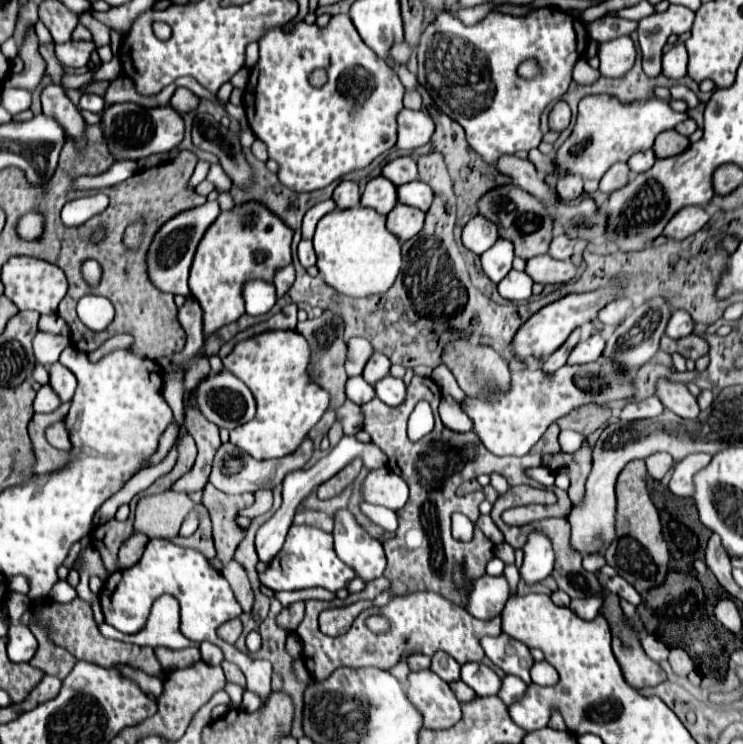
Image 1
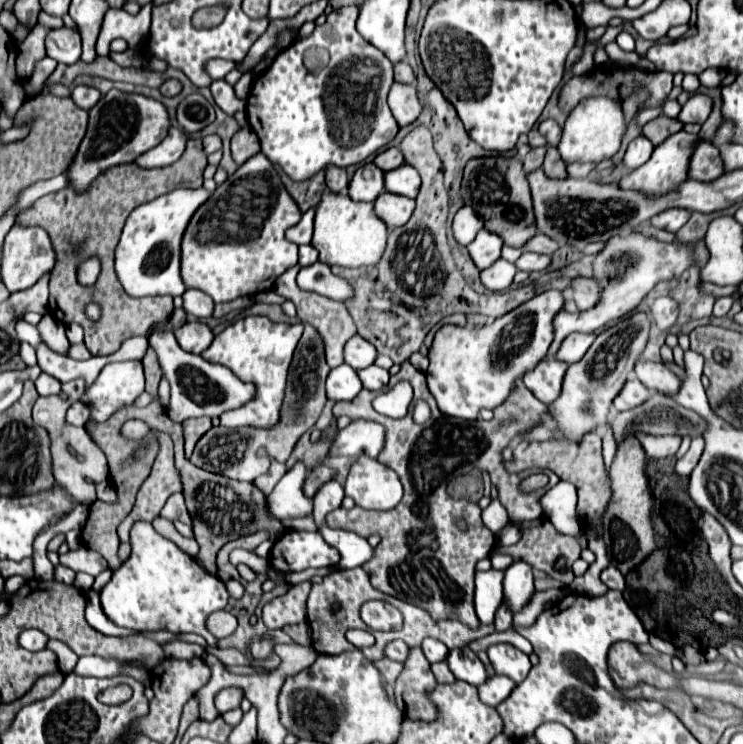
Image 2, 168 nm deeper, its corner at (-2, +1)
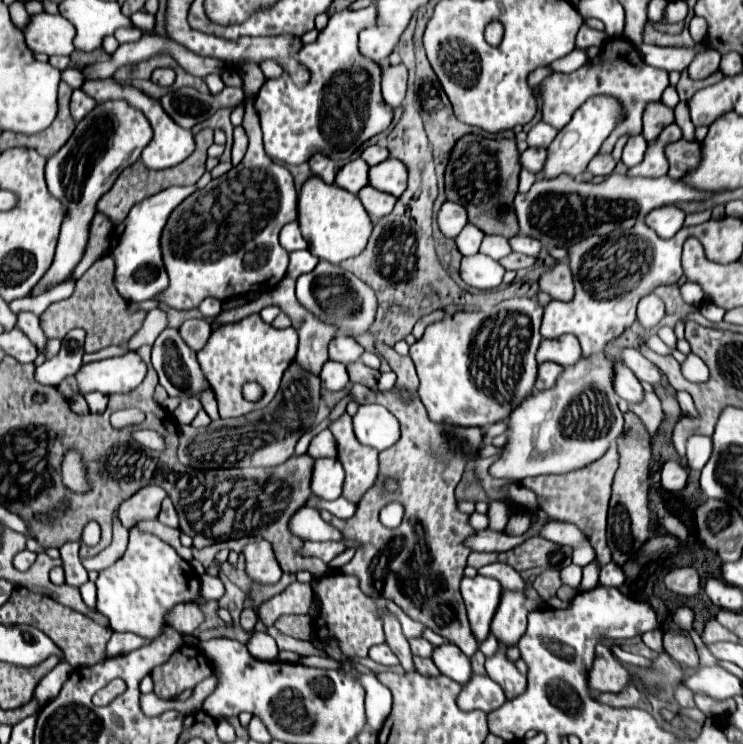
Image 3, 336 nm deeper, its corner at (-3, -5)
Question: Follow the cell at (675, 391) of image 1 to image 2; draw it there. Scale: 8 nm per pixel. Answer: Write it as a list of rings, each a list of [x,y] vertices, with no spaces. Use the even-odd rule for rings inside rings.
[[[638,360],[636,376],[652,392],[660,392],[660,394],[666,394],[666,396],[678,394],[680,386],[682,386],[680,378],[670,368],[666,368],[664,364],[658,364],[658,362]]]

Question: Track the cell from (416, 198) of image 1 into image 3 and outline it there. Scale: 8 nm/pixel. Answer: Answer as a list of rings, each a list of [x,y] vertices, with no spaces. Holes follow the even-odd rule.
[[[387,158],[369,168],[369,184],[379,188],[381,192],[399,196],[407,186],[407,168],[403,162],[395,158]]]

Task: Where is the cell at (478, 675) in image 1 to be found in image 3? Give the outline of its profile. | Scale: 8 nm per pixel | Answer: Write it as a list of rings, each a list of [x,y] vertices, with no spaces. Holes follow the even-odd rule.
[[[441,644],[433,648],[431,660],[435,660],[435,666],[443,676],[449,676],[451,680],[465,684],[471,678],[471,664],[469,658],[463,656],[463,652],[455,644]]]

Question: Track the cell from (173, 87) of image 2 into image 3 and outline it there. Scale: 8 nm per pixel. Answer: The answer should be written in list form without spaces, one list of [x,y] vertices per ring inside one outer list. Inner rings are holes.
[[[157,68],[153,74],[151,74],[151,80],[159,86],[171,86],[173,80],[175,80],[175,72],[171,68]]]

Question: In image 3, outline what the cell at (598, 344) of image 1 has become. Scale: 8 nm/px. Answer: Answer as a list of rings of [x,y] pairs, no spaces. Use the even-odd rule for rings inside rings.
[[[563,334],[553,340],[541,340],[537,350],[537,362],[557,362],[561,366],[571,366],[581,358],[579,340],[573,334]]]

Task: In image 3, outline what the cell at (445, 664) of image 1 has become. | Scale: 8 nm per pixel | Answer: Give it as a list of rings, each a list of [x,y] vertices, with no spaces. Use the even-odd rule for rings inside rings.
[[[411,638],[409,646],[411,646],[411,652],[417,654],[417,656],[427,656],[427,658],[431,656],[433,644],[429,644],[425,638]]]

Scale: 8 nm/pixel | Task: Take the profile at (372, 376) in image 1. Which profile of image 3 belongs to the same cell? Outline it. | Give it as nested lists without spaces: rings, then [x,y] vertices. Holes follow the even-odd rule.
[[[337,334],[335,340],[329,342],[327,350],[329,350],[329,358],[341,364],[351,364],[359,360],[359,356],[363,354],[363,348],[351,336],[343,336],[343,334]]]

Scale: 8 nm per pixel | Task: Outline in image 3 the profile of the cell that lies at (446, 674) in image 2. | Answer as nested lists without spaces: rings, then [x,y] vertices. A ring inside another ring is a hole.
[[[413,656],[413,664],[415,664],[415,670],[423,676],[437,676],[439,670],[435,668],[435,664],[429,660],[429,658],[421,658],[421,656]]]

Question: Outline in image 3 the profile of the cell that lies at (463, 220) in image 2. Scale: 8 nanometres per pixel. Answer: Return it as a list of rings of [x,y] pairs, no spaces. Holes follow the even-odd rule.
[[[443,202],[441,208],[439,208],[439,214],[437,214],[437,224],[439,224],[439,230],[449,236],[449,238],[455,238],[463,224],[467,224],[467,212],[461,204],[455,204],[455,202]]]

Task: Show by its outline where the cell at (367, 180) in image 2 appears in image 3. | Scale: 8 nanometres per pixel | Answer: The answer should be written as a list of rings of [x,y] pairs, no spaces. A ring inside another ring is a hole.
[[[355,158],[355,160],[349,160],[335,176],[335,184],[357,194],[359,188],[363,188],[363,184],[369,184],[367,180],[367,168],[369,164],[361,158]]]

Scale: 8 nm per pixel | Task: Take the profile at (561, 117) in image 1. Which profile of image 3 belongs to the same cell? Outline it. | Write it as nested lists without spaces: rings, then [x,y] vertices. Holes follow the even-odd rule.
[[[537,122],[535,126],[531,126],[531,130],[527,132],[527,144],[535,146],[535,148],[547,148],[547,144],[551,144],[551,140],[557,136],[557,130],[551,128],[545,122]]]

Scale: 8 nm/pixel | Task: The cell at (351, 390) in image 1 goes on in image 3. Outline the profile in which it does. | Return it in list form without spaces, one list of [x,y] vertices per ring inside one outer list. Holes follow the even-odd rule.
[[[327,360],[321,368],[321,386],[323,388],[333,388],[333,390],[339,390],[343,386],[349,384],[349,376],[347,376],[347,368],[345,364],[339,364],[339,362],[333,362],[333,360]]]

